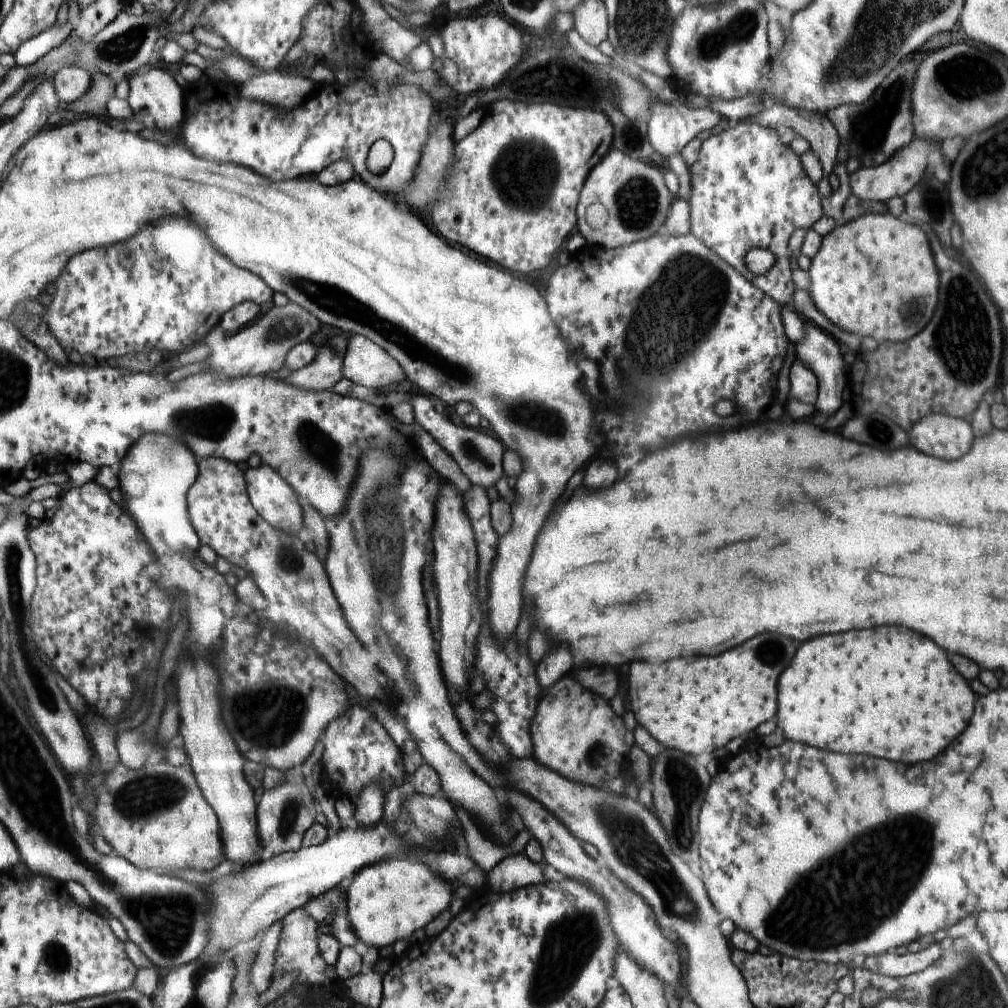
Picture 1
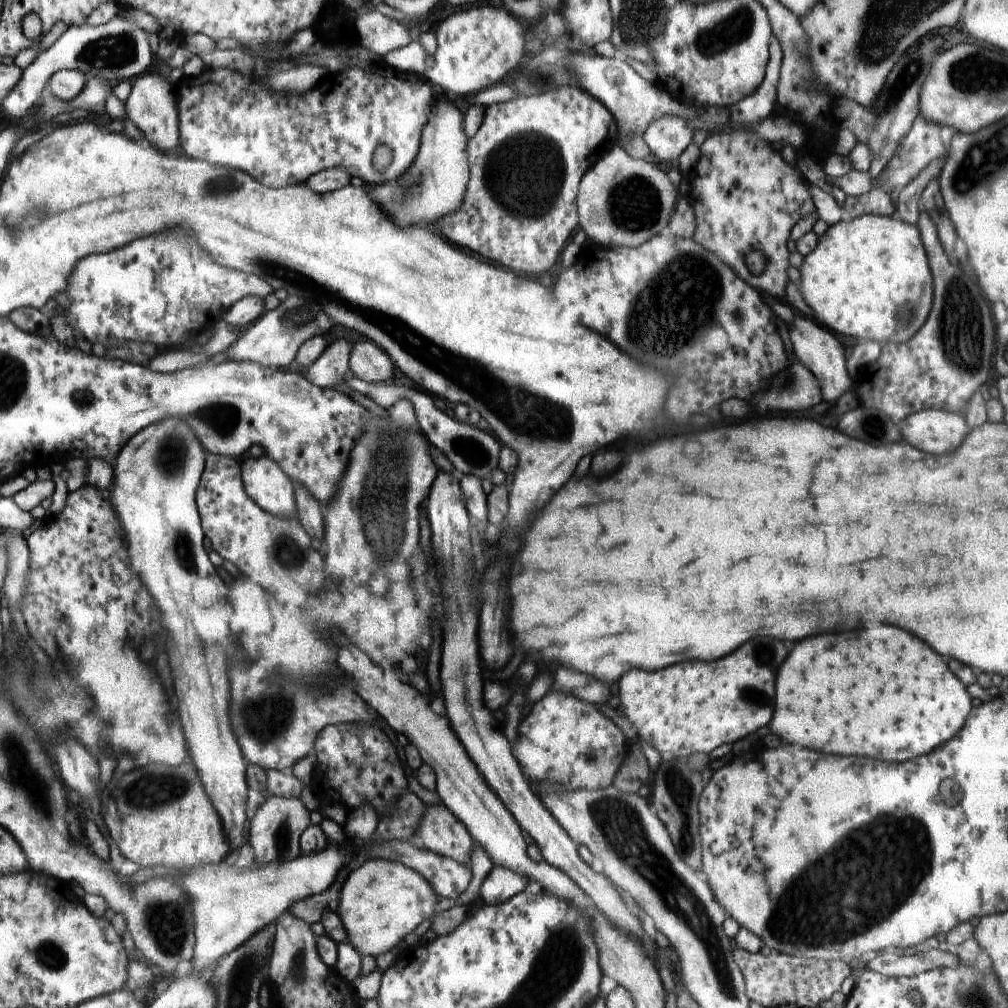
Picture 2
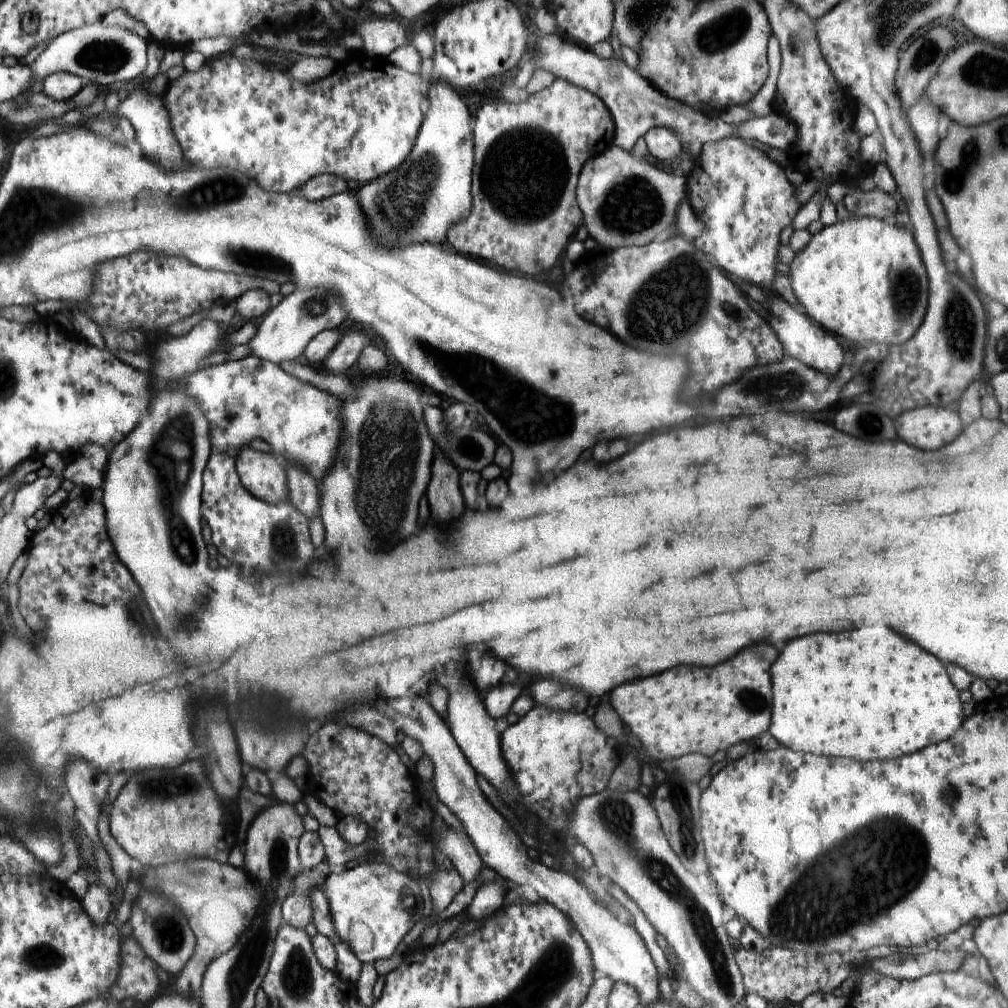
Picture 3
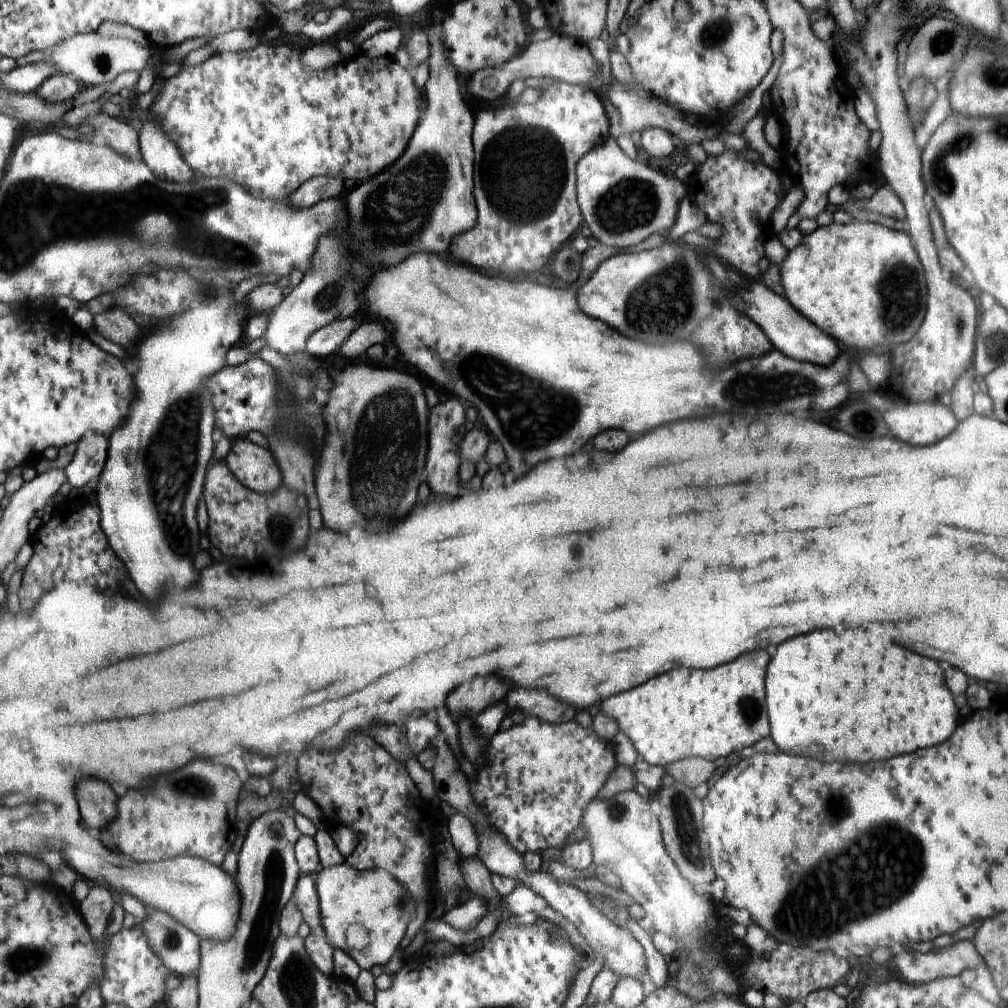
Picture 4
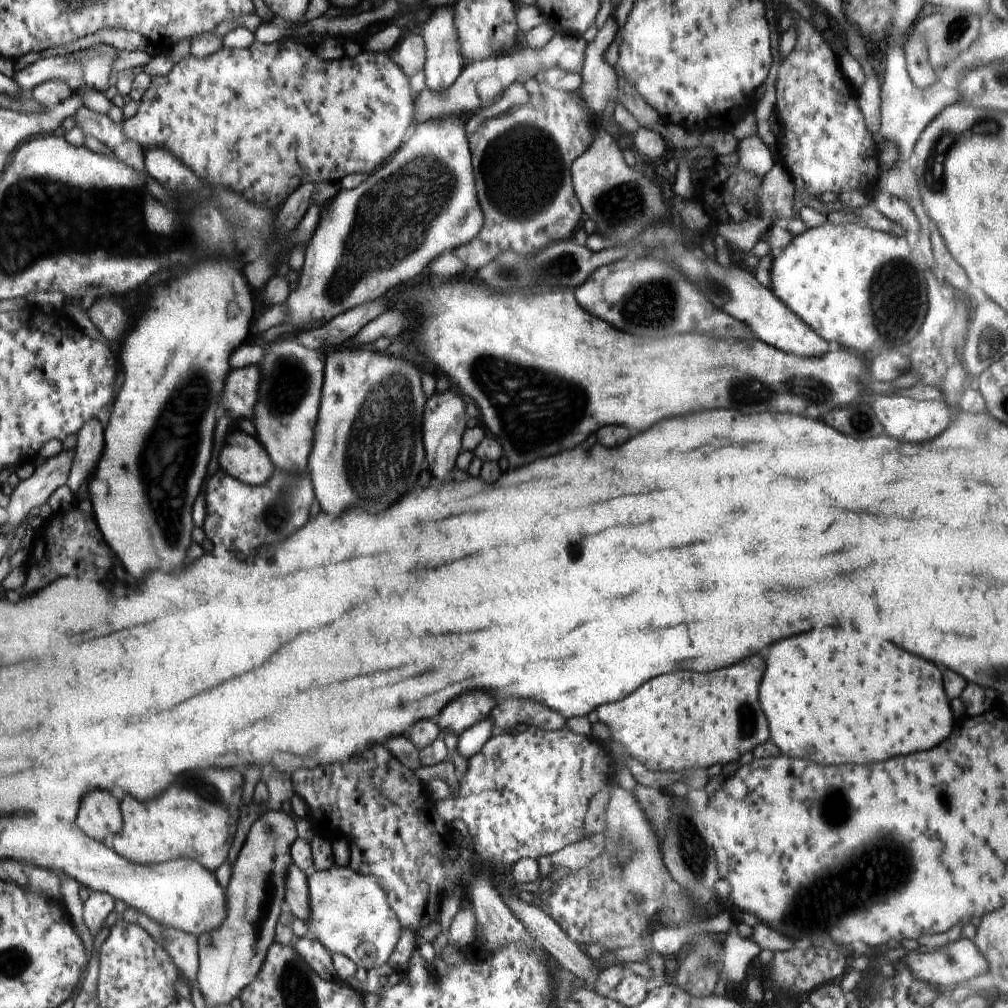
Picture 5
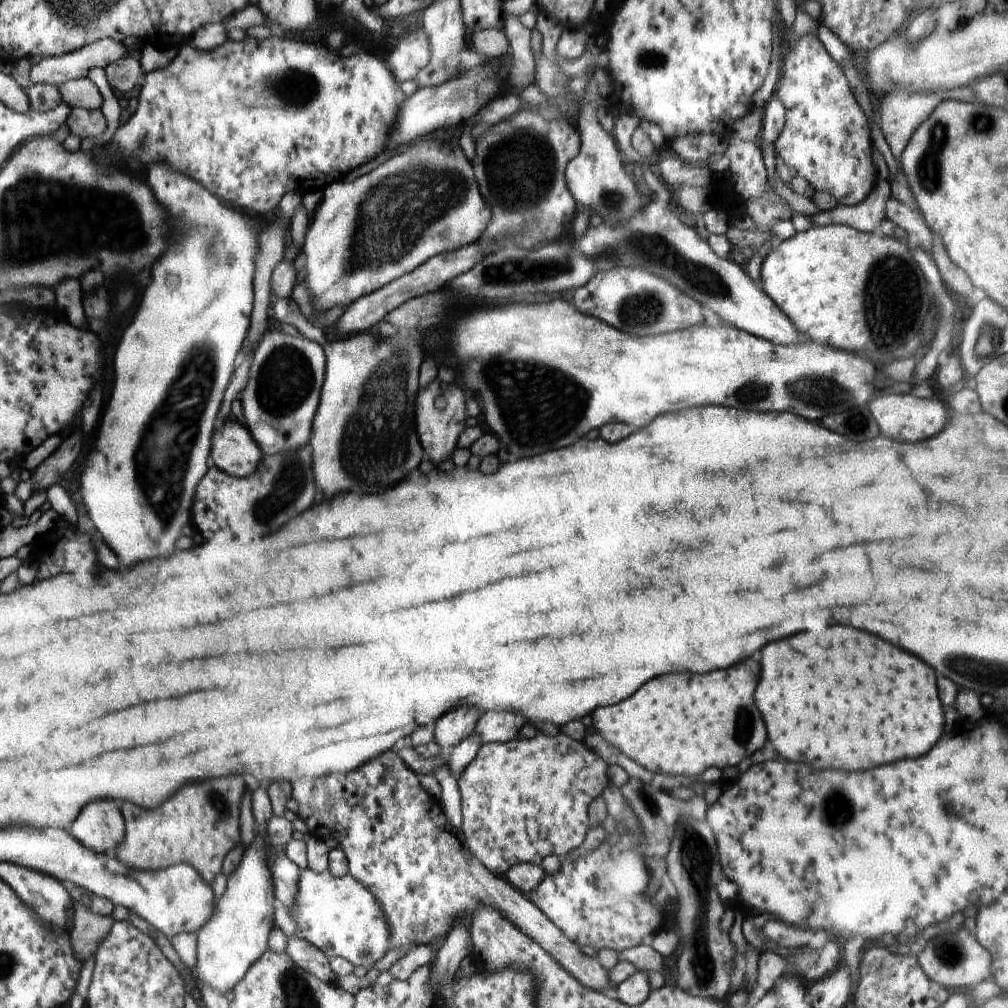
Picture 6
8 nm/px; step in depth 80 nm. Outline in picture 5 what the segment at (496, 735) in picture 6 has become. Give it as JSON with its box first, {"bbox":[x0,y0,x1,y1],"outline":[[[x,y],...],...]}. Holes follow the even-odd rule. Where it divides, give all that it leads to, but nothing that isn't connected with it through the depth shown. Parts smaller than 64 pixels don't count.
{"bbox":[488,698,566,732],"outline":[[[506,698],[502,704],[496,704],[488,720],[492,720],[492,726],[500,732],[508,732],[516,724],[530,724],[530,726],[538,726],[554,732],[566,724],[566,720],[560,714],[544,706],[538,706],[534,702],[516,700],[516,698],[514,700]]]}

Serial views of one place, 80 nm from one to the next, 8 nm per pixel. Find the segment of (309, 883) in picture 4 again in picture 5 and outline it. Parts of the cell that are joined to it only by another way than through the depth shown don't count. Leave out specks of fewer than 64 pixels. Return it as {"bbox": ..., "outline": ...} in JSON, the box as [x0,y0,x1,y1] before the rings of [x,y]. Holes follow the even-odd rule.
{"bbox":[285,864,310,924],"outline":[[[290,864],[287,869],[287,880],[286,880],[286,894],[285,894],[285,905],[290,907],[292,914],[303,920],[307,924],[307,920],[309,917],[310,910],[310,902],[309,902],[309,886],[308,886],[308,878],[305,871],[303,871],[299,866],[294,864]]]}

